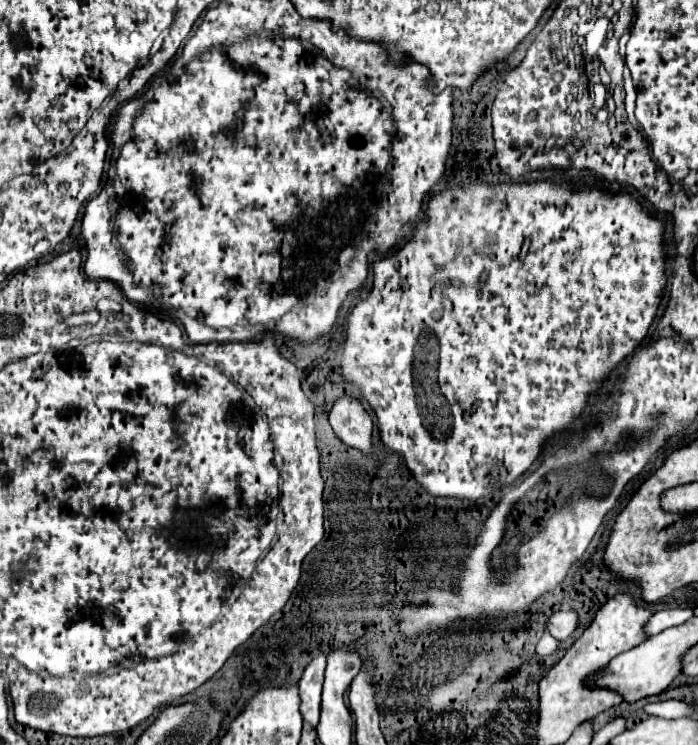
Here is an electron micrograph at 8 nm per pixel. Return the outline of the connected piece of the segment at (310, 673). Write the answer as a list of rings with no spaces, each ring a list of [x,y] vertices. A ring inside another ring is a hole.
[[[318,654],[304,670],[300,678],[300,698],[302,698],[302,716],[312,726],[318,724],[320,718],[320,692],[326,670],[326,654]]]

